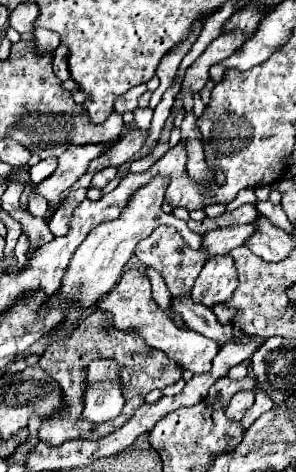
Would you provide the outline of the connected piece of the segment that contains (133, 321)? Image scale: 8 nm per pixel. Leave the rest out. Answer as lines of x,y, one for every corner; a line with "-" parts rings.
138,270
124,272
122,278
118,280
116,288
112,288
112,292
108,292
106,296
102,296
96,302
96,308
100,312
110,312
112,314
112,326
116,330
136,328
140,332
140,336
144,336
144,340
152,348
164,352
172,362
176,362
178,366
184,366
190,372
208,372
212,358
220,350
220,344
214,344
214,340
208,340
208,338
188,330
188,328
176,326
172,322
172,318
152,298
152,288
150,288
148,276
138,272

